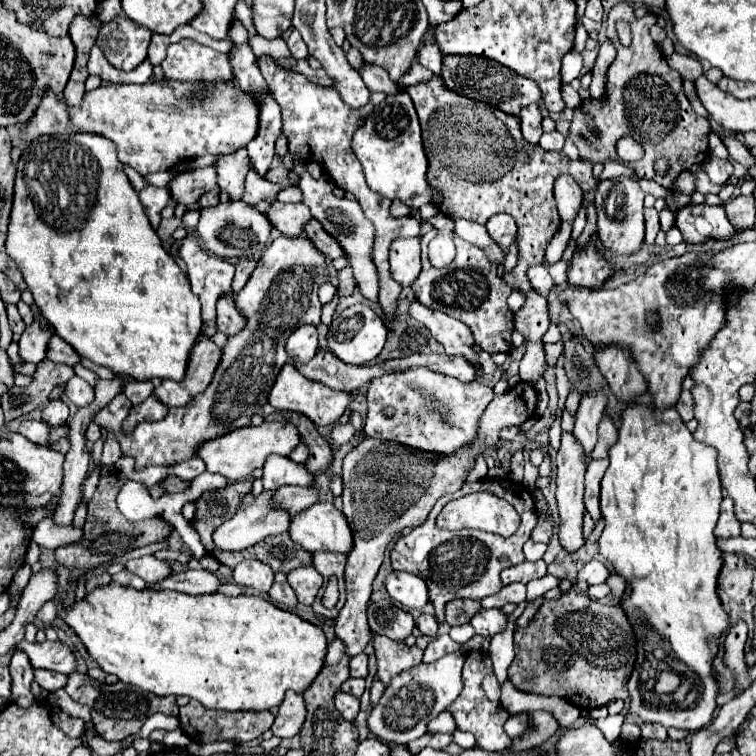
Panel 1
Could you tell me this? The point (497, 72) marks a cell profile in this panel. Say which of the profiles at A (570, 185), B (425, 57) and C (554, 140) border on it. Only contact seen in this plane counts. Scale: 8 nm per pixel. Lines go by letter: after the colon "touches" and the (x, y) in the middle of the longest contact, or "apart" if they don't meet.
A: apart
B: touches (442, 65)
C: apart

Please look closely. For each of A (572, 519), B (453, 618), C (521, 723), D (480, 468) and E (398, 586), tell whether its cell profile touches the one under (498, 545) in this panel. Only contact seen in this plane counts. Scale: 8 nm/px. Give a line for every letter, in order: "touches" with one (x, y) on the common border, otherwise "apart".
A: apart
B: touches (455, 599)
C: apart
D: touches (477, 480)
E: touches (420, 577)

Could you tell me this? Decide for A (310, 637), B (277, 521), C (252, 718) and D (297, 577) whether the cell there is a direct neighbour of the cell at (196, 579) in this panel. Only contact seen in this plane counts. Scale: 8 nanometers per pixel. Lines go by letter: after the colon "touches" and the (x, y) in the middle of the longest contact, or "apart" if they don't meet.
A: touches (180, 591)
B: apart
C: apart
D: apart

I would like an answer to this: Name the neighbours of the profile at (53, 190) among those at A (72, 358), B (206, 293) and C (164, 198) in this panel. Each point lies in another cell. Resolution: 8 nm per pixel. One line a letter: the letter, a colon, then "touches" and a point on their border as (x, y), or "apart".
A: touches (69, 344)
B: touches (198, 298)
C: touches (145, 212)

